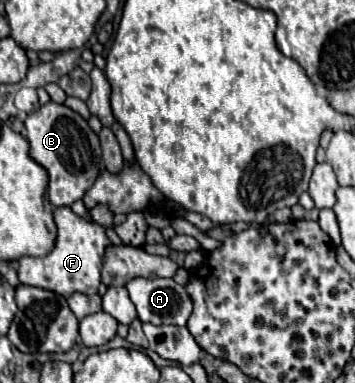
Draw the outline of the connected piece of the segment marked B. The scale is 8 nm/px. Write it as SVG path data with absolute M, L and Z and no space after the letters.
M47 102L45 106L39 106L37 110L33 110L27 120L25 120L25 128L27 128L27 138L31 144L31 158L35 162L39 162L47 172L49 172L49 200L53 206L71 206L75 200L81 200L83 194L93 186L93 182L99 176L99 164L101 164L101 146L99 146L99 138L97 134L89 128L87 120L73 112L71 108L67 108L65 104L57 104L57 102Z

